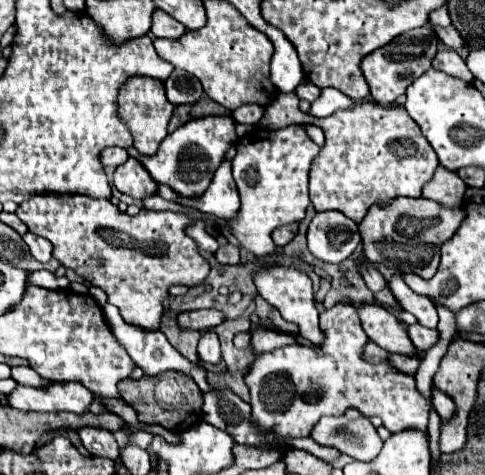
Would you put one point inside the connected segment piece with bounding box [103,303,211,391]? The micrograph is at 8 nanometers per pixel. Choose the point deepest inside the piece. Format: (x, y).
(150, 350)

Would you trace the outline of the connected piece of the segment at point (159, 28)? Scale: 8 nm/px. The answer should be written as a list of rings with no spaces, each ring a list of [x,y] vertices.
[[[155,9],[153,13],[153,25],[151,25],[151,33],[155,37],[169,37],[169,39],[177,39],[185,33],[185,27],[175,21],[171,15],[167,15],[161,9]]]

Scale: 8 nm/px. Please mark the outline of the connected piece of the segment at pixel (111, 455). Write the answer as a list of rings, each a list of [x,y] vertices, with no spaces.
[[[83,427],[79,429],[79,437],[83,447],[97,457],[107,457],[107,459],[117,459],[119,457],[119,445],[113,437],[111,431],[107,429],[95,429],[95,427]]]

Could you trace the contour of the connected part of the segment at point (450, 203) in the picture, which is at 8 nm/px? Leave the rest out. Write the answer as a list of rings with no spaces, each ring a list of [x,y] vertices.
[[[439,167],[431,183],[423,187],[423,197],[443,203],[445,207],[461,207],[465,203],[465,191],[467,185],[461,181],[461,177],[455,171]]]

